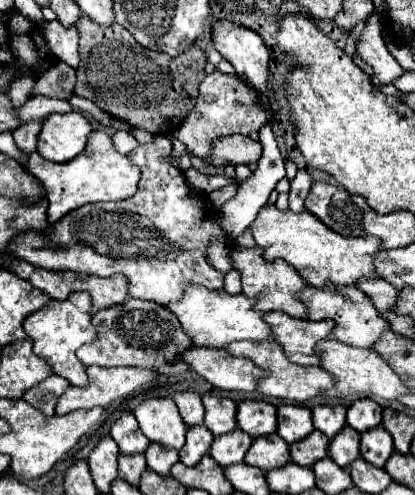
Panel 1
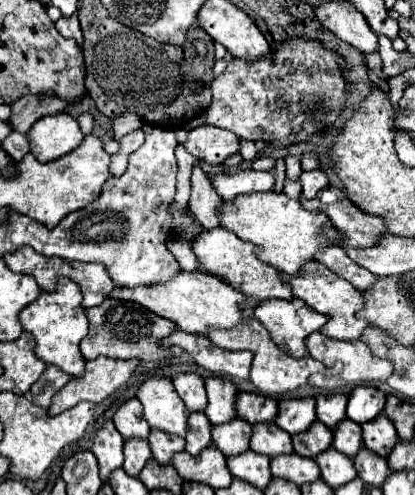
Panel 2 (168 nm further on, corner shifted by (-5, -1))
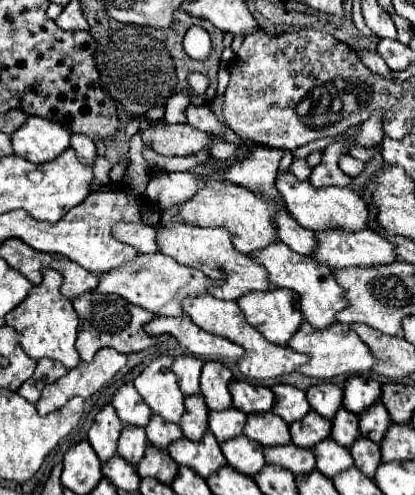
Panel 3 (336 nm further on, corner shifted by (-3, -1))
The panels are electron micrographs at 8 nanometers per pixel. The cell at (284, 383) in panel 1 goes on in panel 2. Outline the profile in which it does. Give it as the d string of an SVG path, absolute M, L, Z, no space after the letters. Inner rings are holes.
M248 315L246 323L242 323L242 327L236 327L234 331L222 331L220 327L214 331L210 331L208 339L216 345L216 347L222 347L222 349L228 349L228 351L242 351L242 349L248 349L254 353L254 361L252 361L252 371L250 371L250 381L258 387L260 393L264 395L284 395L288 391L294 391L302 385L306 385L308 377L312 373L326 373L326 367L322 363L318 363L316 359L312 357L302 357L302 359L294 359L286 353L282 353L270 339L268 331L264 331L262 323L258 319L254 319L254 315Z

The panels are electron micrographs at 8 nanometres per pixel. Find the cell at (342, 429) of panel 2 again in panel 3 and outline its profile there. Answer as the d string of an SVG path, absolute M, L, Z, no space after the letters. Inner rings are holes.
M340 409L334 419L332 419L332 433L330 437L342 445L342 447L352 447L356 437L360 437L358 429L358 417L346 409Z

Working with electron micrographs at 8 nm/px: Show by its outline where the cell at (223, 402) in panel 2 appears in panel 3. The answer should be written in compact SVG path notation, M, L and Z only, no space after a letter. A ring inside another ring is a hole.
M204 363L200 389L210 411L224 411L232 407L232 397L228 385L232 383L232 373L222 363Z

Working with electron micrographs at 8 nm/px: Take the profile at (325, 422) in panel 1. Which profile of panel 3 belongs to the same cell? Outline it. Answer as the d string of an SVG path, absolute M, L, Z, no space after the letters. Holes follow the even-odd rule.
M334 383L314 385L306 391L306 395L308 395L310 407L326 419L332 419L334 413L342 407L342 389Z

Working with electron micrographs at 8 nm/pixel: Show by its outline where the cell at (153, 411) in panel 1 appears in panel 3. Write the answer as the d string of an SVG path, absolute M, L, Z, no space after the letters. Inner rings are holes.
M170 355L156 357L134 379L134 387L154 415L160 415L170 423L180 423L184 415L184 395L178 389L178 379L170 369L172 363L174 359Z

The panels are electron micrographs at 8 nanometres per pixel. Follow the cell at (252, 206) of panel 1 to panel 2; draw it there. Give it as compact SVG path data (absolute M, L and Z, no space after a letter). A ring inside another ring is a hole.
M274 169L272 171L240 171L240 173L220 173L212 175L214 191L224 199L232 201L236 195L252 191L270 191L274 187Z

